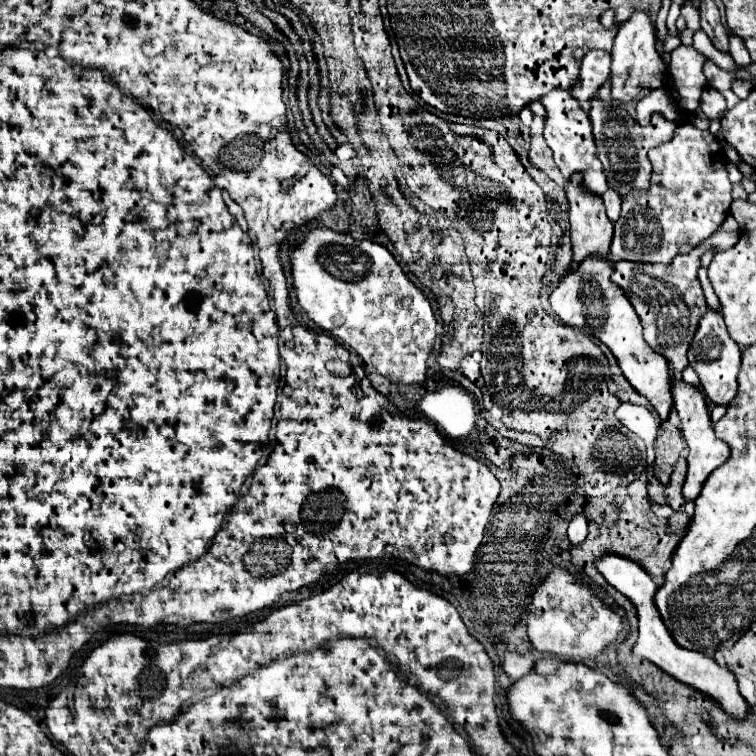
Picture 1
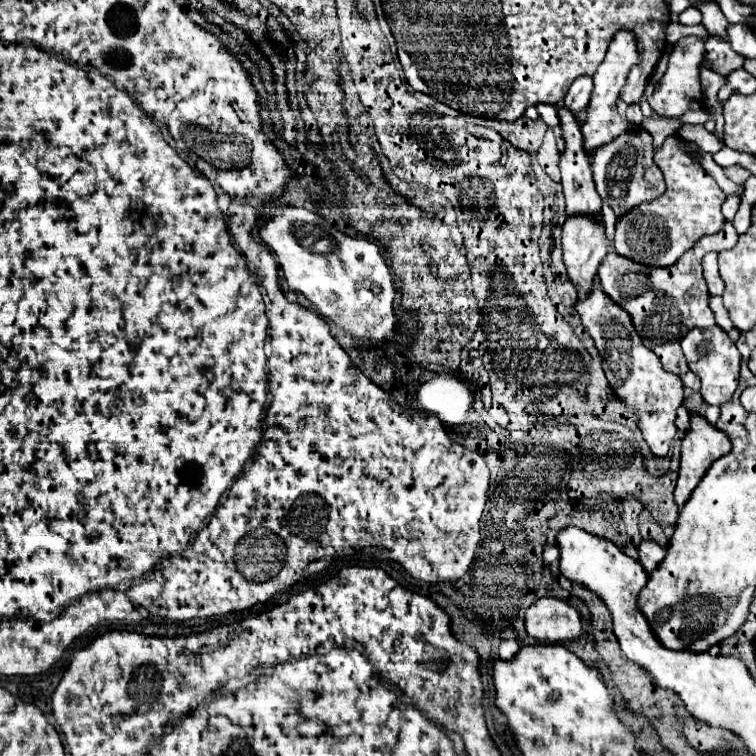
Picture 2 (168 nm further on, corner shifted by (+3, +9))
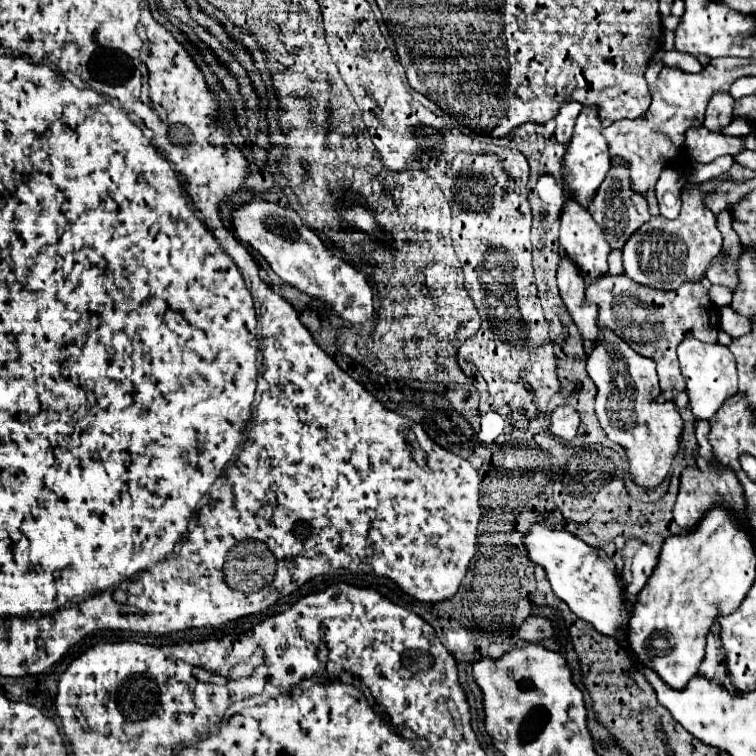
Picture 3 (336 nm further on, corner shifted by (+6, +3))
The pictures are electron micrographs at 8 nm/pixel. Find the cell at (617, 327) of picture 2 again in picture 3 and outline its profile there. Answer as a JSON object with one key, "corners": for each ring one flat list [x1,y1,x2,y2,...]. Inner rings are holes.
{"corners":[[601,329,601,339,587,351,587,373,597,385,595,413,599,423,611,441,625,447,633,481,649,489,657,487,667,477,679,449,683,419,675,401,657,401,661,389,653,359,635,353,611,329]]}

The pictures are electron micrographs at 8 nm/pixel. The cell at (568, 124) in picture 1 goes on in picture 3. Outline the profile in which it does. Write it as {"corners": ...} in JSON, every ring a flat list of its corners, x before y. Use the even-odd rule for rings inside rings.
{"corners":[[571,197,565,199,563,211,561,211,561,217,559,217,559,241,561,241,561,249,581,269,581,273,585,277,585,283,593,281,593,277,601,277,601,273,607,273,607,255,609,255,611,247,607,245,607,241,603,237,603,231,595,223,589,209,579,205]]}

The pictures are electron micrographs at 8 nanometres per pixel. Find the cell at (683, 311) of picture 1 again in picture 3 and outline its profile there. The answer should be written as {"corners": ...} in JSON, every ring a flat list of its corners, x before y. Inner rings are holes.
{"corners":[[601,275,587,285,587,299,599,307,599,327,609,327,613,333,619,333,633,351,655,359,661,399,673,399,685,391,685,377,677,365,677,345,687,337,717,343,717,307,711,303,707,289,697,281,685,281,677,291,659,291,637,285,625,275]]}

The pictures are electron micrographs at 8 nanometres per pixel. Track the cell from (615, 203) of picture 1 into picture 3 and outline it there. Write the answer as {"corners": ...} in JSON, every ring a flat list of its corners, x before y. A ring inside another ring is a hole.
{"corners":[[613,249,608,256,608,266,610,275,617,275,617,273,624,273,622,264,622,253,619,249]]}

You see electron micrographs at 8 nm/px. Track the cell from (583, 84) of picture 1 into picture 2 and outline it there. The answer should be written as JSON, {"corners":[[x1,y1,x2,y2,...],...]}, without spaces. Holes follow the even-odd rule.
{"corners":[[584,75,584,77,578,77,566,97,564,97,564,107,568,107,568,111,572,111,574,115,584,111,588,107,588,99,590,99,590,93,592,93,592,77]]}

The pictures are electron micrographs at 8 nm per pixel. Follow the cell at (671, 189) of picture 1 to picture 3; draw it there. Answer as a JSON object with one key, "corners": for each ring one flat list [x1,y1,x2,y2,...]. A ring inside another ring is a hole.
{"corners":[[711,181,701,187,683,189,681,193,681,213,677,219,655,217,641,225,623,247,623,267,625,275,641,285,649,285,653,289,669,291,677,289,685,281,699,281,709,261,721,251,723,237,717,229,717,215,705,205,705,197,713,195,719,187,719,181]]}

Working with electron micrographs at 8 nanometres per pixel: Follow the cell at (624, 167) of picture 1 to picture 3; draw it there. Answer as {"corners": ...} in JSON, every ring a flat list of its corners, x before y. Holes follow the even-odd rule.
{"corners":[[613,157,611,159,611,169,609,169,605,181,597,189,593,201,589,203,589,211,593,211,593,217,595,217,597,225,603,229,605,239,611,245,611,249,621,249,621,245,625,245,625,241,629,239,629,233,637,231,645,221,651,219,647,197,643,193,633,191,631,185,629,185,631,177,629,177,629,169,627,167,629,165,627,165,625,159]]}

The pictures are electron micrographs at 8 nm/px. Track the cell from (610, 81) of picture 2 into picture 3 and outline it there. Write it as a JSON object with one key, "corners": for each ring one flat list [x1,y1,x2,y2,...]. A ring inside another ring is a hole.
{"corners":[[585,105,577,125,573,129,573,137,569,141,565,159,563,159,563,177,565,177,565,191,577,199,581,205,589,205,593,193,599,189,601,181,609,171,609,145,603,137,603,125,599,117,597,105]]}

